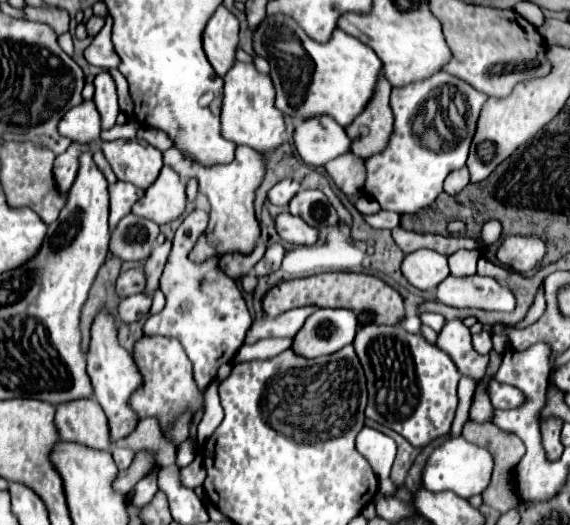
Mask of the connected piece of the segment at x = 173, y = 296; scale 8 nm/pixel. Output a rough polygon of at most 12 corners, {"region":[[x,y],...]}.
{"region":[[194,210],[160,276],[166,306],[144,336],[180,340],[200,392],[252,324],[236,282],[212,256]]}

